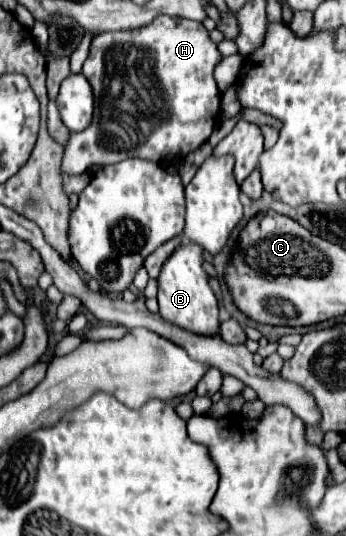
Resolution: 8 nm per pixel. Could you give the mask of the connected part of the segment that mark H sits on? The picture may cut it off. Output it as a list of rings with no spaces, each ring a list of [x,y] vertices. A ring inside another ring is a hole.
[[[157,16],[151,24],[137,30],[97,34],[83,64],[83,76],[89,80],[95,94],[93,122],[83,132],[71,134],[63,154],[61,172],[83,174],[91,164],[109,166],[133,156],[151,162],[169,162],[181,160],[189,152],[197,150],[201,144],[207,142],[217,124],[221,98],[217,82],[213,78],[213,70],[221,60],[223,56],[219,54],[217,44],[209,38],[205,26],[201,22],[185,18]],[[127,86],[133,88],[133,96],[127,96]],[[157,88],[163,92],[163,96],[155,96]]]

